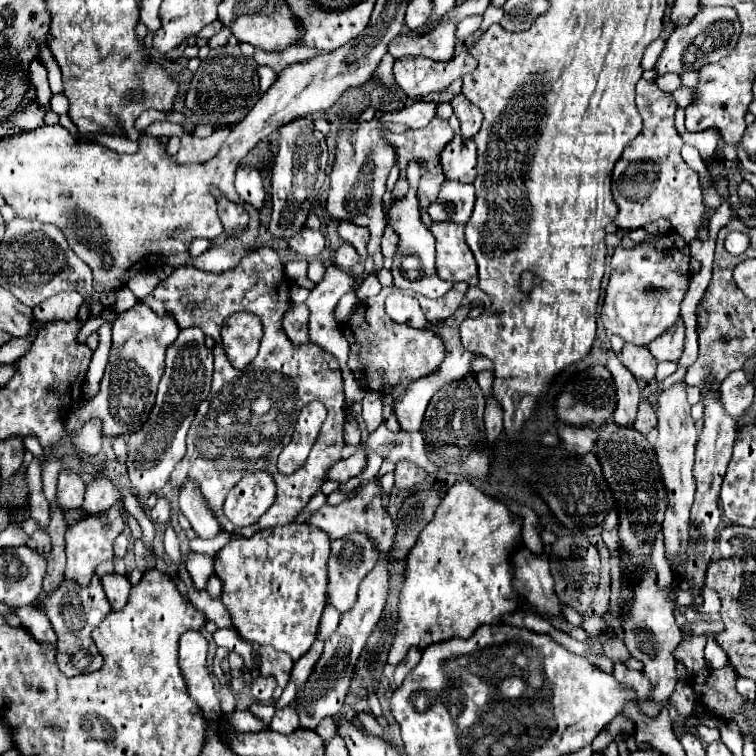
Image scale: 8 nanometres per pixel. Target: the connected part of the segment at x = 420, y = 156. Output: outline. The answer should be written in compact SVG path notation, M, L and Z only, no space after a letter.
M434 118L426 128L420 128L420 130L408 130L404 134L392 134L384 130L384 134L386 134L386 140L392 142L398 150L398 164L400 164L402 176L410 160L414 162L424 160L426 174L432 176L432 182L434 180L440 180L440 184L444 182L444 174L438 166L438 154L454 136L446 120Z

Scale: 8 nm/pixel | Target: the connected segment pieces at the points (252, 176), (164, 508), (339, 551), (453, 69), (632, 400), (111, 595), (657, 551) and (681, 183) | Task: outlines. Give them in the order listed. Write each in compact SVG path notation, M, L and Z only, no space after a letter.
M246 164L238 166L238 170L236 170L236 192L240 194L240 198L250 202L258 210L264 206L266 194L262 188L260 172L256 172L256 168L246 166Z
M158 496L156 506L150 510L150 520L156 524L166 524L170 520L170 514L172 514L170 500L166 496Z
M350 534L348 538L342 538L342 542L332 542L332 554L328 562L328 604L340 612L350 610L352 602L356 602L358 584L372 570L378 556L380 552L376 550L376 542L366 534Z
M456 54L450 62L438 62L426 56L404 56L394 62L394 78L408 97L418 97L444 90L476 66L478 62L470 54Z
M610 356L606 360L606 368L612 374L612 380L616 386L614 422L618 422L620 426L630 426L632 418L636 418L636 402L640 402L642 398L636 378L632 376L632 372L626 370L626 366L618 356Z
M110 574L110 576L102 578L102 586L104 586L106 598L108 598L112 610L122 610L128 600L128 592L130 592L128 578L118 576L118 574Z
M662 534L656 536L654 540L654 550L652 550L652 564L654 564L654 572L658 576L658 584L662 588L666 588L668 584L674 584L674 574L666 562L664 556L664 542L662 542Z
M640 80L636 84L636 106L644 120L642 132L624 148L612 172L612 194L618 204L614 226L620 230L636 230L658 218L666 218L672 230L686 242L696 240L696 222L704 218L704 204L700 202L698 174L686 166L680 156L682 140L674 128L676 102L662 92L654 80Z

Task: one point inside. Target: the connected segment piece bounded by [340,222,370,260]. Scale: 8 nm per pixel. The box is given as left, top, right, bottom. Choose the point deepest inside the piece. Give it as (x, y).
(358, 237)

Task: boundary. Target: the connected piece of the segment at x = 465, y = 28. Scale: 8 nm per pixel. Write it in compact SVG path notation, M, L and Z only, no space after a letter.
M470 16L470 18L464 18L458 28L456 28L456 38L463 40L463 38L470 38L478 28L480 28L480 22L482 22L482 16Z

